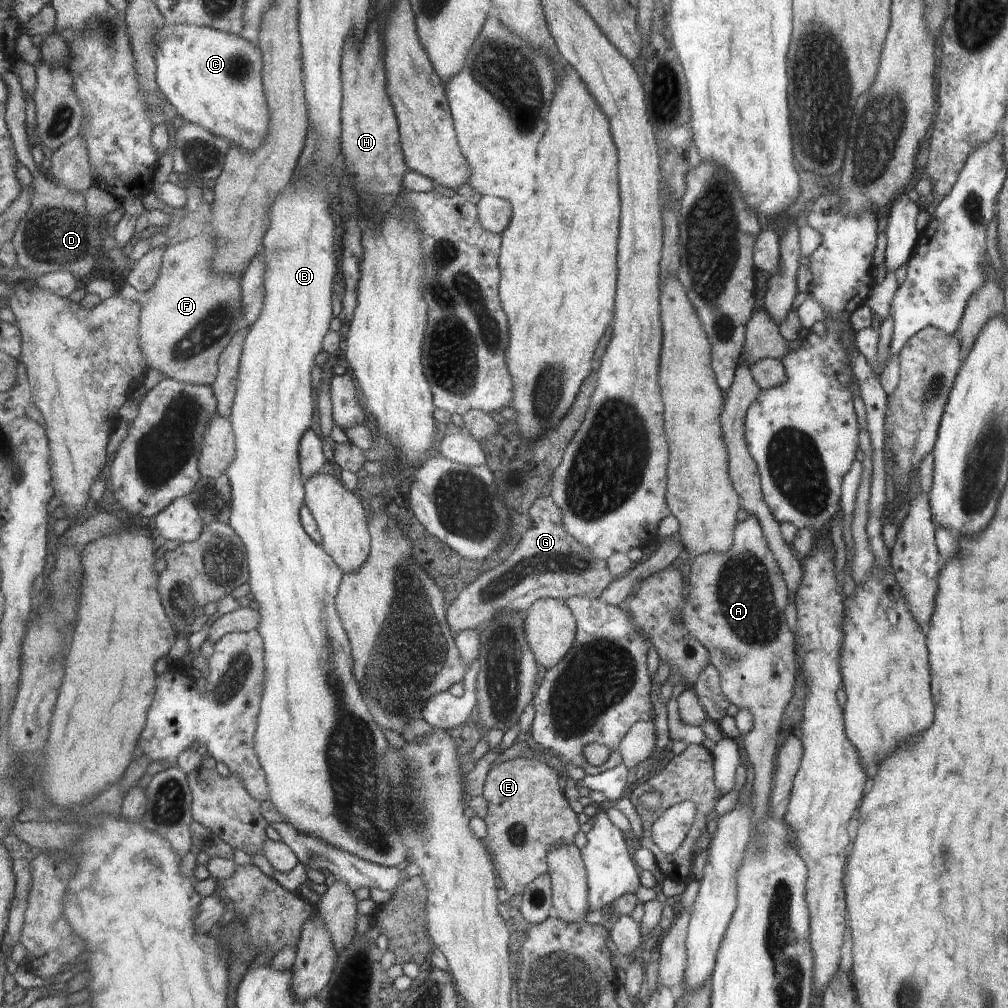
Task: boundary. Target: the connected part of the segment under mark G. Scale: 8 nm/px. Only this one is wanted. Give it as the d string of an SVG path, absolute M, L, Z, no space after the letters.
M550 496L538 497L530 507L530 526L518 539L516 548L499 565L478 576L460 598L450 604L448 626L452 632L479 629L501 613L527 611L535 600L552 597L601 598L604 589L615 580L607 561L587 551L563 526L563 512Z

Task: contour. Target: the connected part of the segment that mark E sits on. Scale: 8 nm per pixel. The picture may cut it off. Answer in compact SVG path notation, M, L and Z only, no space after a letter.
M519 757L494 765L488 771L482 795L489 808L483 818L487 826L487 835L484 839L488 840L488 848L495 860L501 886L510 897L514 894L522 895L530 882L547 872L547 852L551 851L555 844L574 843L572 838L581 825L576 822L576 814L572 812L568 800L564 798L558 786L556 772L550 768L550 765L546 766L546 763L538 760L525 760Z

